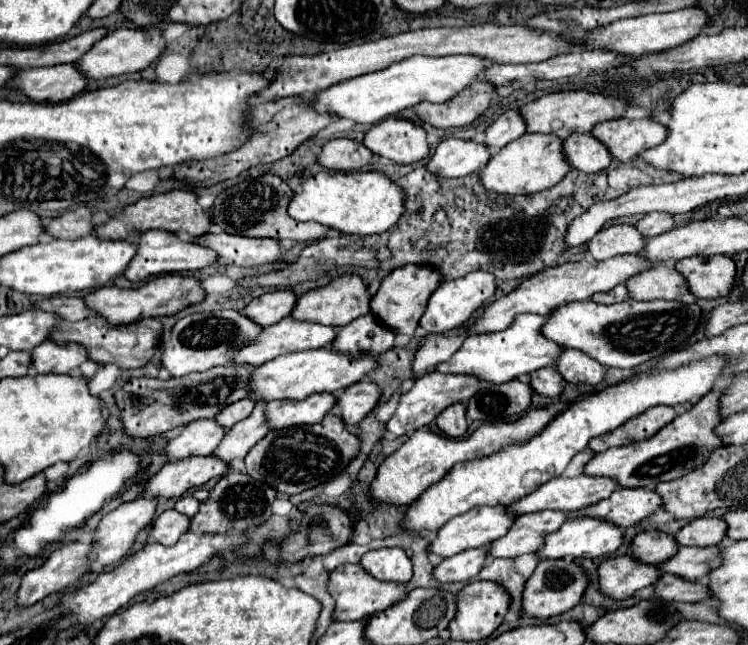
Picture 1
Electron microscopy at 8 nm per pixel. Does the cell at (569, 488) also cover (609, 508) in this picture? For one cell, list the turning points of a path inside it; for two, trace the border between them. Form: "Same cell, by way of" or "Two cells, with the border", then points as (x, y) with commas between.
Two cells, with the border (567, 514), (580, 512), (604, 499), (609, 499), (612, 493), (619, 488)

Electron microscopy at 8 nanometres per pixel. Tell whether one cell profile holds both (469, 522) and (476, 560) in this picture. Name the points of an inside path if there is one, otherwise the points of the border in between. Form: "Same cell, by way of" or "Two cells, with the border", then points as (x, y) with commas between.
Two cells, with the border (438, 559), (447, 559), (448, 557), (452, 557), (452, 555), (457, 555), (462, 553), (462, 551), (472, 550), (476, 547), (489, 546)

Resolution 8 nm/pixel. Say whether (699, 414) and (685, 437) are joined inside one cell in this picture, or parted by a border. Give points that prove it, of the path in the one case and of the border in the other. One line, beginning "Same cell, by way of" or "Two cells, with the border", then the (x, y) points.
Same cell, by way of (690, 425)

